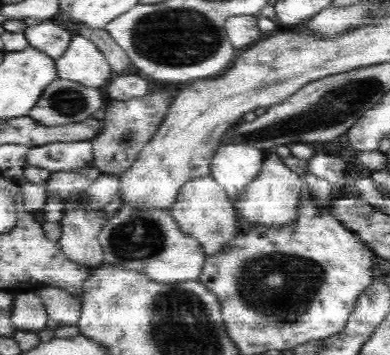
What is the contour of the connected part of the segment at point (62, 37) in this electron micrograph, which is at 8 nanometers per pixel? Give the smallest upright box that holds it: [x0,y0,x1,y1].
[25,21,72,59]

